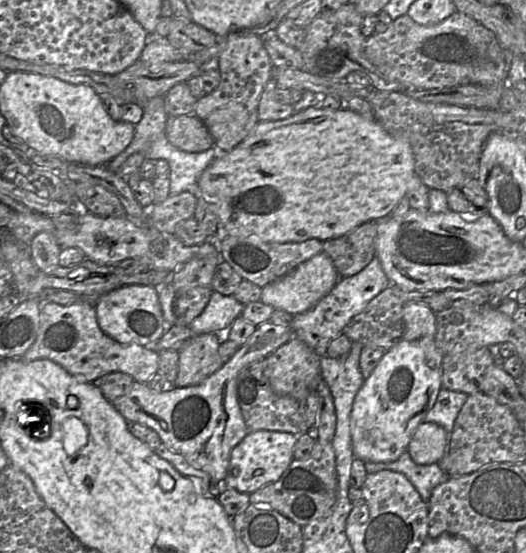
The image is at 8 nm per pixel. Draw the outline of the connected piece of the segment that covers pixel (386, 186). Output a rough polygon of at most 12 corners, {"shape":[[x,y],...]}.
{"shape":[[349,109],[259,121],[201,173],[227,235],[388,216],[409,144]]}

